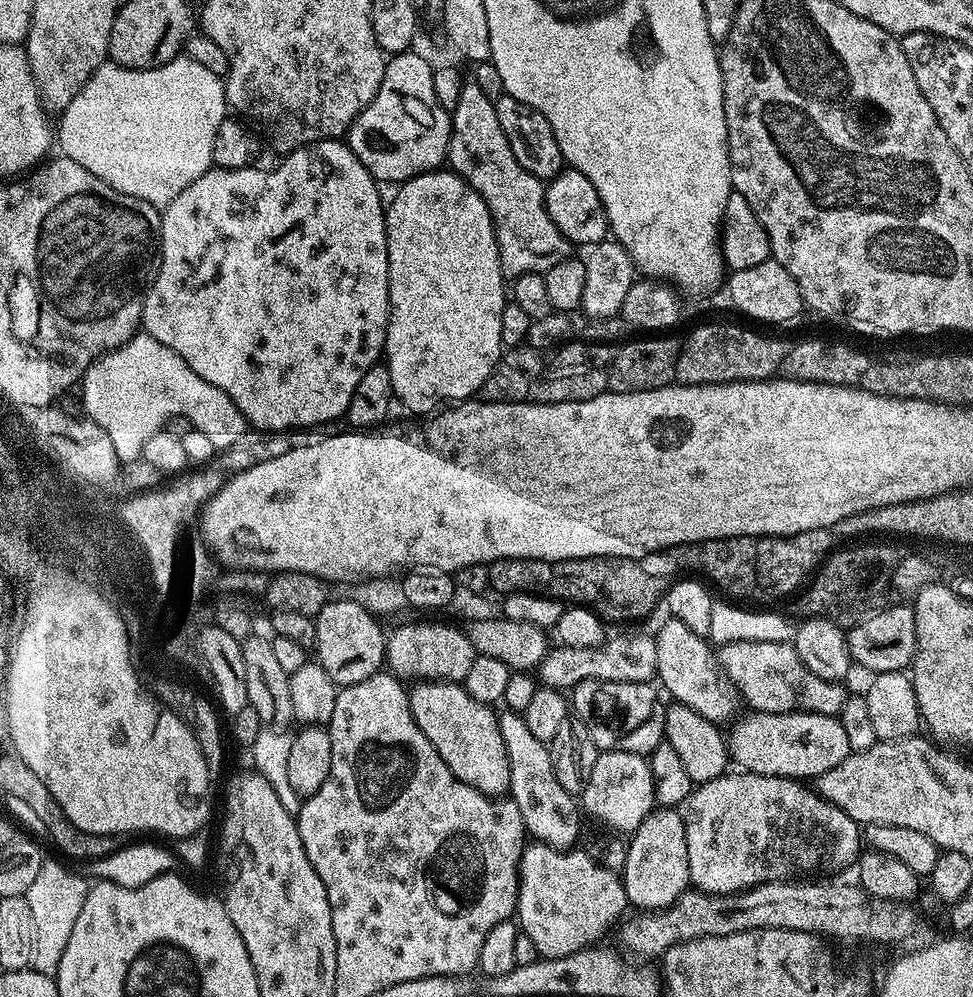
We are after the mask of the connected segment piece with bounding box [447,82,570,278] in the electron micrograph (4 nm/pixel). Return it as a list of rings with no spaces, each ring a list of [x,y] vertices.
[[[473,82],[462,86],[458,106],[450,114],[452,137],[448,143],[448,159],[451,171],[462,177],[486,202],[492,224],[496,228],[496,241],[500,251],[500,265],[509,277],[515,278],[527,272],[543,273],[550,266],[569,259],[568,239],[550,222],[550,214],[544,201],[545,181],[534,178],[514,158],[502,126],[498,126],[496,105]]]

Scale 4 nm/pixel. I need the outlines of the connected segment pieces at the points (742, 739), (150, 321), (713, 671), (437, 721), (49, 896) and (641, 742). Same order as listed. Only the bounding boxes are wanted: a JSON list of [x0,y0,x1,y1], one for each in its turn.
[[726,711,850,782],[142,138,388,433],[654,617,742,726],[408,680,510,797],[27,858,90,977],[570,680,665,757]]

